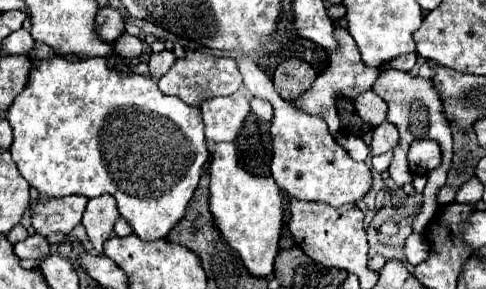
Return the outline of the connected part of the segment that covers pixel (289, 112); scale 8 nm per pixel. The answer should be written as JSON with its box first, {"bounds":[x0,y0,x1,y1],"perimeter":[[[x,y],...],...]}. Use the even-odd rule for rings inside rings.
{"bounds":[238,58,372,206],"perimeter":[[[240,58],[238,68],[244,76],[244,84],[250,94],[268,100],[274,108],[274,118],[270,124],[274,156],[270,168],[276,184],[290,198],[306,202],[324,202],[330,206],[342,206],[364,198],[372,184],[372,172],[366,162],[356,162],[348,156],[348,152],[328,132],[324,118],[300,112],[296,106],[282,100],[272,80],[250,58]]]}

